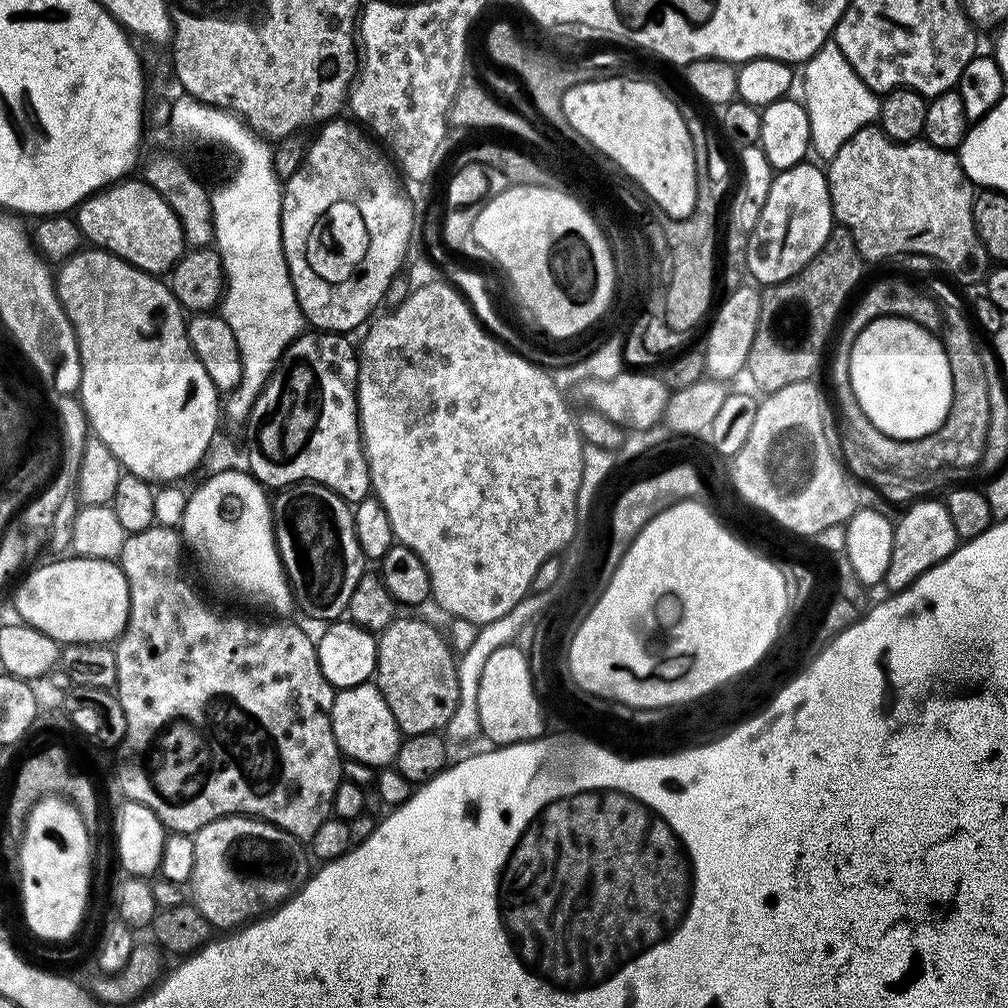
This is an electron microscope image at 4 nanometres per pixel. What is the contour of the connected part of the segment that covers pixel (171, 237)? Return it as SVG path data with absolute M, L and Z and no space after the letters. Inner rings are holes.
M125 178L88 196L74 209L80 235L89 245L103 246L138 270L171 273L186 251L182 226L170 206L143 178Z

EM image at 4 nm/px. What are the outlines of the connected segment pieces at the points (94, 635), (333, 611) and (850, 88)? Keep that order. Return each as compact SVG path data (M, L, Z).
M72 554L69 560L66 558L52 558L49 564L44 564L41 568L36 568L20 585L16 588L16 600L14 600L15 615L19 617L23 623L32 628L38 629L42 634L56 640L61 645L65 644L108 644L115 641L123 632L126 622L128 621L128 611L130 610L130 594L128 593L128 580L124 577L124 568L121 567L115 559L100 559L98 557L84 556Z
M290 484L279 489L271 497L272 533L275 536L277 554L284 563L284 573L292 589L292 598L297 609L323 622L336 622L343 612L349 611L352 595L366 571L366 557L362 546L358 546L358 534L352 521L353 509L347 500L334 494L321 484Z
M834 42L822 44L817 52L803 65L804 96L802 103L808 109L810 134L812 135L811 151L817 152L824 162L832 160L838 150L860 128L867 128L879 117L881 97L872 92L854 74L850 62L838 50Z

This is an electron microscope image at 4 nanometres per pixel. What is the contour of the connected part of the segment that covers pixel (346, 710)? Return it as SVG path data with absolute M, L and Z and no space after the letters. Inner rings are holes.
M372 682L337 691L332 703L332 729L340 751L347 759L373 766L391 765L402 741L400 727L394 722L394 714L390 714L390 706L386 706L386 698L382 698Z

